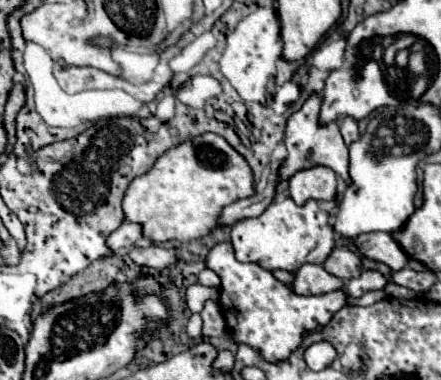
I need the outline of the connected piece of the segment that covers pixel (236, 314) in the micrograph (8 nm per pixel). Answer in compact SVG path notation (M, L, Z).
M217 243L209 255L205 265L215 271L221 279L219 287L219 305L223 317L229 327L231 321L231 337L237 345L249 345L259 351L261 359L269 363L285 361L303 341L303 333L313 331L315 325L325 327L331 317L345 305L345 289L331 291L323 295L297 295L287 283L281 283L273 277L271 271L255 265L255 263L239 263L233 257L231 243Z

